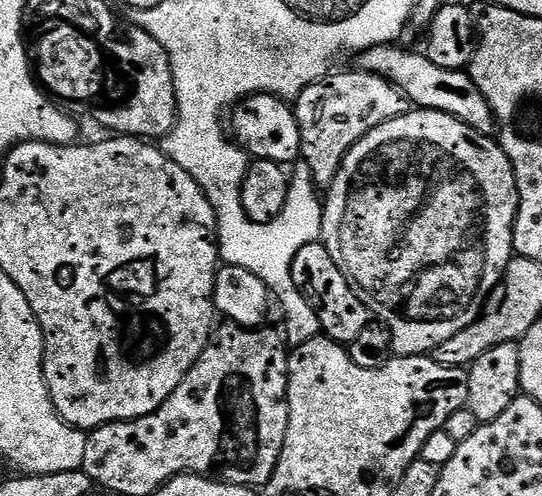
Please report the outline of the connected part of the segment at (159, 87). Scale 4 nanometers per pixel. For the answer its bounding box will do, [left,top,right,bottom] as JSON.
[97,27,177,139]

